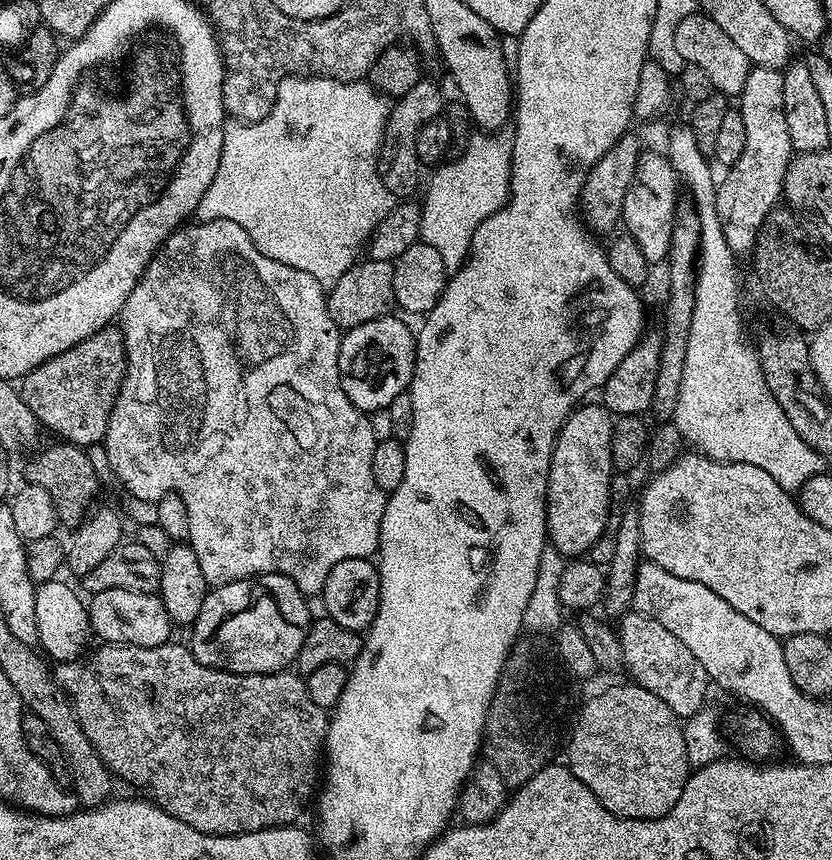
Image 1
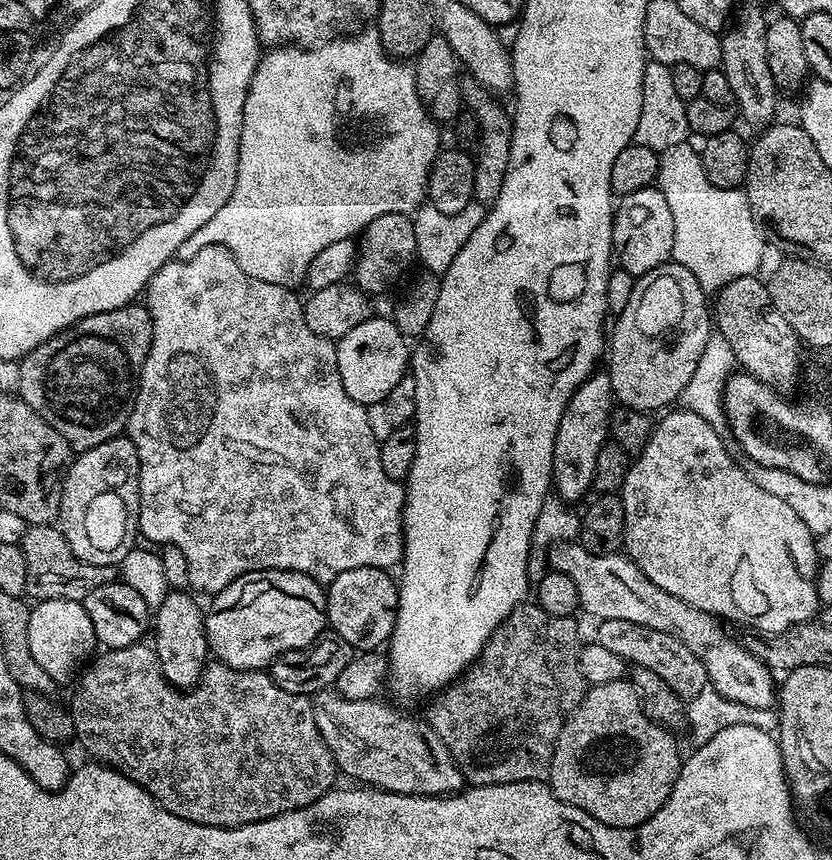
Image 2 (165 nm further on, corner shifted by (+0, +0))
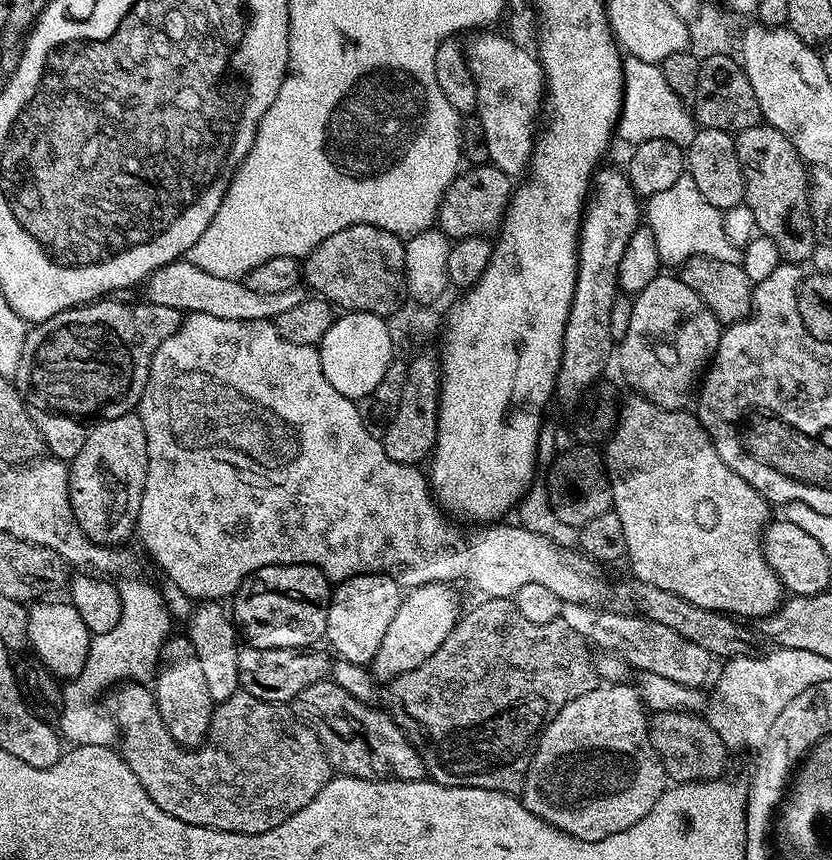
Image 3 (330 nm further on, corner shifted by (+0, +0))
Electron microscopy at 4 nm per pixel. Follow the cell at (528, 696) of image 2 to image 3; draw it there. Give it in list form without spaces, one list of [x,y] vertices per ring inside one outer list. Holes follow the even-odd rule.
[[[484,598],[479,602],[477,608],[469,612],[467,609],[461,615],[450,638],[422,666],[414,666],[414,670],[406,670],[406,674],[391,681],[387,707],[409,740],[419,741],[420,728],[424,731],[424,741],[419,741],[418,747],[433,782],[447,788],[458,786],[516,794],[524,787],[534,745],[548,721],[562,706],[597,688],[594,652],[585,633],[583,636],[574,625],[567,624],[567,619],[539,624],[518,614],[515,599]]]

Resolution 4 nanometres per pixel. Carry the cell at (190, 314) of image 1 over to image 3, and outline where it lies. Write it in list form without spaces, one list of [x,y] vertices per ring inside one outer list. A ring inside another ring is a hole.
[[[201,312],[187,313],[181,319],[180,329],[158,350],[152,359],[148,371],[148,381],[138,405],[138,414],[142,418],[142,426],[146,430],[148,443],[148,469],[146,470],[146,486],[142,490],[142,506],[136,519],[135,535],[140,536],[144,548],[156,559],[156,564],[172,579],[172,584],[180,592],[193,596],[196,602],[224,602],[235,596],[241,582],[259,568],[271,564],[309,564],[328,577],[329,581],[339,582],[349,580],[351,576],[360,576],[363,572],[382,572],[397,580],[401,589],[417,588],[423,584],[438,584],[441,582],[457,582],[465,580],[472,588],[477,588],[484,598],[502,598],[507,600],[515,597],[526,582],[535,582],[541,586],[550,586],[553,594],[564,601],[565,605],[597,604],[597,609],[604,610],[618,596],[615,588],[606,577],[600,576],[601,569],[593,561],[579,551],[567,552],[559,548],[552,538],[547,535],[532,533],[530,530],[500,522],[495,526],[476,526],[473,532],[464,532],[455,519],[449,518],[436,503],[431,491],[427,475],[420,473],[421,469],[414,464],[394,462],[386,454],[383,439],[376,436],[364,425],[360,417],[357,401],[346,398],[326,382],[326,374],[322,374],[320,353],[313,345],[295,344],[280,337],[275,323],[271,320],[227,320],[214,318],[214,314]]]

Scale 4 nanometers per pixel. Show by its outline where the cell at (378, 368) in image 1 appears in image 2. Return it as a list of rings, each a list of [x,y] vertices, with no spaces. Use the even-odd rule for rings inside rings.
[[[373,318],[362,322],[362,326],[354,326],[354,330],[350,330],[350,334],[336,344],[338,374],[342,374],[342,386],[346,386],[346,394],[350,394],[354,402],[365,406],[379,405],[409,371],[408,344],[409,341],[399,332],[392,318]]]

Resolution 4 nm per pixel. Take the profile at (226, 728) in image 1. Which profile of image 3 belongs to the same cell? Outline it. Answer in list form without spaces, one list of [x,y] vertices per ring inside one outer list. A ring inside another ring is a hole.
[[[121,682],[107,693],[106,708],[118,729],[118,751],[134,770],[134,778],[142,782],[142,790],[166,814],[182,822],[219,832],[262,834],[286,822],[290,814],[298,814],[334,775],[315,730],[299,720],[288,704],[262,702],[249,692],[235,692],[213,707],[207,740],[197,748],[184,748],[170,738],[156,709],[155,695],[144,687],[140,682]]]

